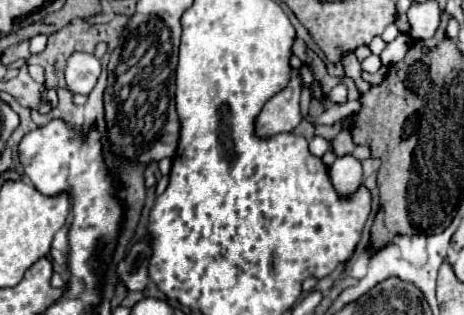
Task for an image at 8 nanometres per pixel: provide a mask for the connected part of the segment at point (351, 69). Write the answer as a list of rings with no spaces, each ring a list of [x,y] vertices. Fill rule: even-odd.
[[[344,53],[344,57],[340,59],[340,63],[342,63],[344,71],[346,71],[346,77],[352,77],[352,79],[356,81],[358,89],[366,91],[368,85],[360,79],[360,71],[362,71],[362,67],[360,67],[360,61],[356,59],[356,55],[354,55],[354,53]]]

